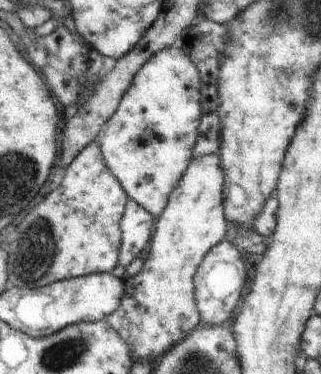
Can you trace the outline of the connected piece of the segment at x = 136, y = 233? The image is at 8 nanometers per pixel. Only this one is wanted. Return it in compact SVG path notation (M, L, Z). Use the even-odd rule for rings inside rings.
M128 199L120 219L122 240L118 248L118 265L127 267L145 254L152 238L154 222L154 217L146 209Z

